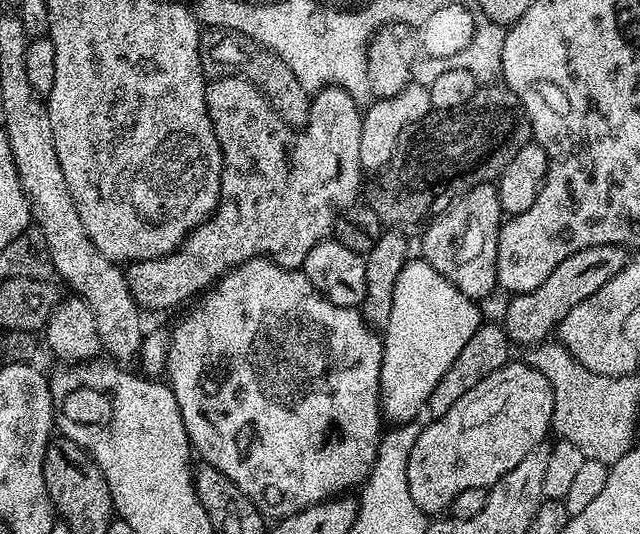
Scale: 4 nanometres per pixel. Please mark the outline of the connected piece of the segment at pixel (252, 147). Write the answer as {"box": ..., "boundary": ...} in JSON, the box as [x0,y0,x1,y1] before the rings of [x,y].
{"box":[125,76,364,312],"boundary":[[[241,76],[213,79],[206,87],[206,107],[214,121],[222,153],[222,201],[214,215],[194,229],[177,250],[159,258],[131,262],[125,267],[126,283],[134,303],[146,312],[170,310],[181,302],[197,299],[218,279],[250,258],[265,256],[273,258],[277,266],[289,270],[301,268],[308,252],[331,237],[338,215],[359,201],[358,189],[364,177],[360,164],[363,111],[343,86],[326,86],[313,95],[310,120],[302,129],[289,126],[272,109],[270,101]]]}

